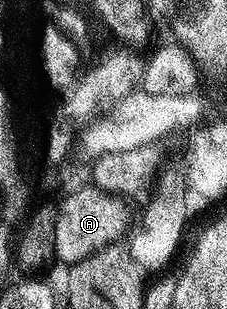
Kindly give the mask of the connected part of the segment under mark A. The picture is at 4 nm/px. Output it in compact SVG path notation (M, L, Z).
M88 183L83 189L70 190L64 197L67 198L63 206L58 206L55 214L55 257L63 260L64 266L76 265L98 249L122 242L128 236L133 217L131 221L131 213L126 205L128 202L122 196Z

